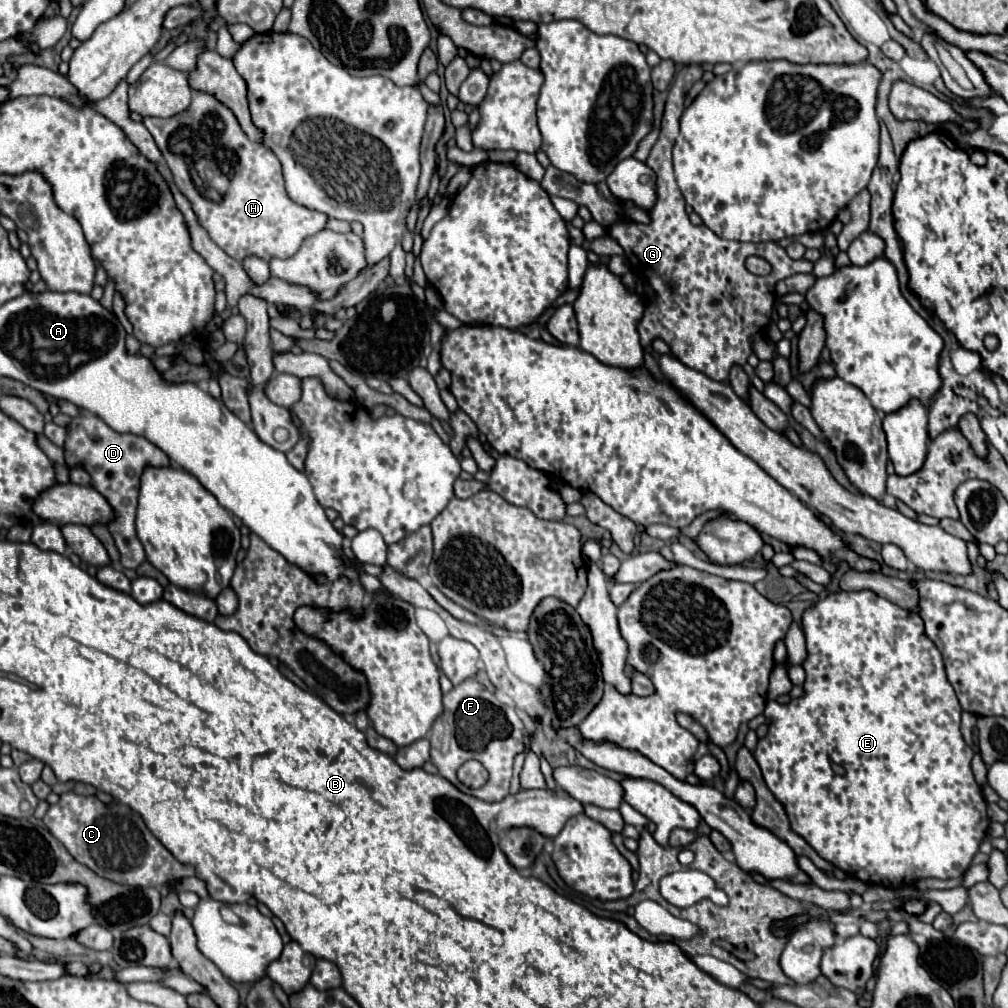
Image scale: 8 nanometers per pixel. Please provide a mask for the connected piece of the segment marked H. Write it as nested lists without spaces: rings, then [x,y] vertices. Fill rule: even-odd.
[[[196,91],[186,111],[168,119],[146,117],[144,125],[162,151],[176,187],[190,199],[200,225],[232,259],[288,259],[300,249],[304,237],[326,227],[328,215],[302,207],[286,195],[278,157],[250,141],[234,113],[214,97]]]

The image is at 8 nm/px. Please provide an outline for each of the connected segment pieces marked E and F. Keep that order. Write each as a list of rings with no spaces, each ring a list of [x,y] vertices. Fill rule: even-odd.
[[[838,591],[838,593],[828,593],[824,599],[816,601],[812,607],[804,611],[802,629],[806,635],[806,653],[808,653],[802,663],[806,671],[804,695],[792,699],[786,705],[766,703],[764,715],[766,719],[770,719],[768,735],[758,741],[754,751],[754,759],[762,769],[764,783],[772,791],[772,795],[784,805],[792,831],[798,833],[802,839],[806,839],[806,843],[810,843],[820,857],[824,857],[826,861],[834,863],[838,869],[846,871],[848,875],[854,875],[864,883],[874,883],[884,887],[908,887],[922,877],[936,877],[936,879],[962,877],[970,867],[970,861],[978,851],[978,845],[984,839],[988,839],[990,819],[986,813],[988,809],[986,799],[982,797],[982,791],[972,777],[972,769],[970,769],[972,749],[966,745],[960,733],[962,707],[942,669],[940,651],[924,635],[922,619],[914,611],[894,605],[892,601],[876,595],[874,591],[852,591],[852,593]]]
[[[474,677],[452,687],[452,691],[448,691],[442,697],[442,703],[444,703],[444,711],[436,717],[432,731],[428,733],[428,741],[432,743],[430,759],[438,767],[438,773],[446,777],[452,785],[456,785],[460,791],[474,795],[478,799],[484,801],[504,799],[510,791],[514,755],[524,751],[526,731],[520,715],[510,707],[502,709],[498,699]],[[468,759],[478,759],[490,773],[488,783],[480,789],[468,789],[456,777],[456,769]]]

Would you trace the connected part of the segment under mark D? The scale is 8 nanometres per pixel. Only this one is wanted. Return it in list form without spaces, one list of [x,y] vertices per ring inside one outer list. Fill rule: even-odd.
[[[82,413],[80,417],[72,419],[72,423],[68,425],[68,439],[64,443],[64,451],[66,451],[66,463],[70,467],[82,463],[92,477],[94,489],[100,491],[116,511],[116,519],[108,523],[108,531],[112,533],[114,543],[120,551],[120,563],[126,569],[136,569],[146,559],[144,547],[134,531],[140,475],[146,465],[162,467],[162,465],[170,465],[170,459],[144,437],[130,435],[130,433],[116,433],[100,417],[92,413]]]

